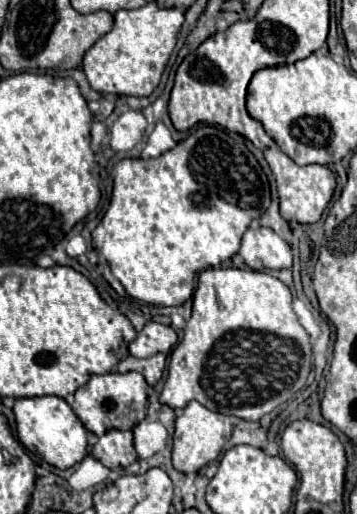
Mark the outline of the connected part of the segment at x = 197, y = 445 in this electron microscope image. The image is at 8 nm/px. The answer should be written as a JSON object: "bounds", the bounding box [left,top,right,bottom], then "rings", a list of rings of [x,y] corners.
{"bounds":[171,402,233,472],"rings":[[[189,402],[187,408],[183,410],[183,414],[177,418],[175,422],[175,436],[173,436],[173,450],[171,450],[171,458],[173,458],[173,468],[179,472],[199,472],[203,466],[215,462],[225,446],[225,442],[231,438],[233,432],[233,424],[231,418],[219,412],[211,412],[209,408],[205,408],[199,402]]]}

